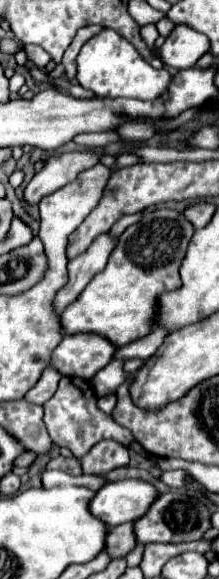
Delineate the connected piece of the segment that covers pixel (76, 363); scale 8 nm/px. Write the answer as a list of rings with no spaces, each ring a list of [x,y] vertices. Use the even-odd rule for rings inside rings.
[[[81,332],[63,336],[61,344],[53,350],[53,366],[65,376],[77,376],[83,380],[91,380],[101,368],[105,368],[113,356],[117,346],[93,332]]]

